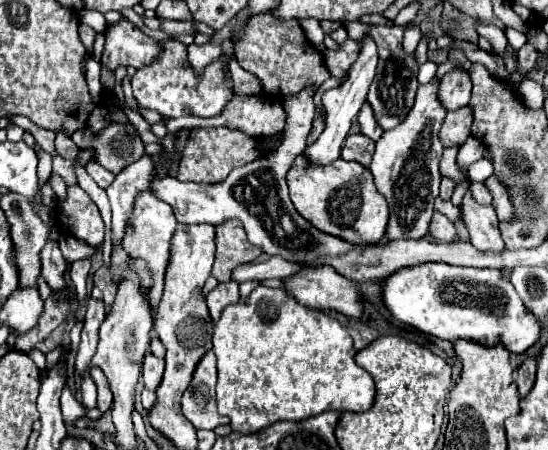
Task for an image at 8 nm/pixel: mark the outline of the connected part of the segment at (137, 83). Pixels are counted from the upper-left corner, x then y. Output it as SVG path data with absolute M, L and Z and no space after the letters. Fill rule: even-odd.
M166 40L162 42L164 52L160 58L140 68L132 78L132 90L136 96L136 102L144 108L154 108L160 114L166 114L168 118L180 118L180 116L200 116L210 118L222 112L222 108L232 98L230 88L224 84L224 68L220 60L214 60L210 66L204 68L202 78L194 74L192 66L186 66L188 54L186 46L178 40Z

